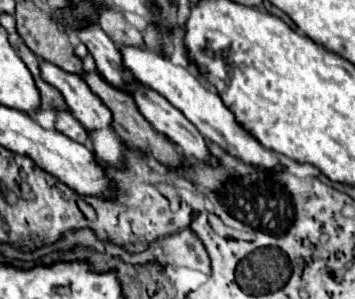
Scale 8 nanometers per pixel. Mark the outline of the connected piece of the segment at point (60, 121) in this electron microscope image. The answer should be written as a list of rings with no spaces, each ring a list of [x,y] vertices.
[[[54,110],[54,114],[56,114],[56,130],[58,132],[62,132],[64,136],[68,136],[74,142],[88,144],[86,128],[72,116],[70,110]]]

